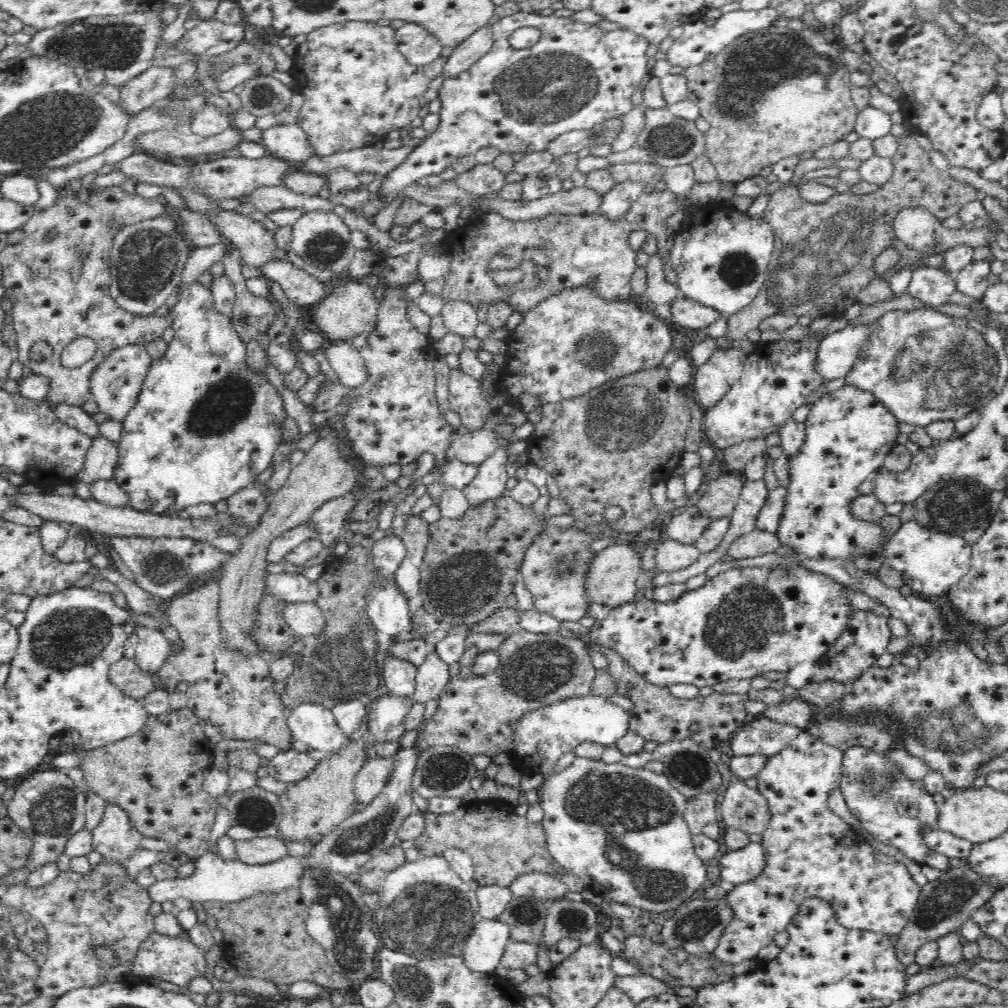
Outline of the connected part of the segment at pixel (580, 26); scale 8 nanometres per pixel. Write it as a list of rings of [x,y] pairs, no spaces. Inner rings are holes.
[[[521,10],[517,13],[512,13],[500,18],[498,22],[491,21],[490,25],[494,31],[494,45],[491,52],[487,53],[478,63],[473,64],[468,70],[466,70],[466,72],[458,73],[455,77],[445,78],[445,81],[439,90],[438,99],[441,101],[441,106],[438,113],[441,122],[440,126],[438,126],[438,130],[427,135],[424,142],[421,142],[416,146],[414,152],[412,152],[412,154],[410,154],[410,156],[398,166],[398,168],[394,168],[390,174],[384,175],[384,182],[382,182],[380,188],[380,191],[382,191],[382,193],[386,195],[386,199],[388,199],[388,204],[386,204],[384,208],[394,201],[393,198],[395,197],[395,192],[399,191],[403,186],[418,182],[420,178],[424,178],[424,176],[430,176],[431,174],[439,175],[446,168],[451,167],[452,161],[455,161],[459,156],[464,156],[466,153],[475,154],[479,148],[485,146],[494,146],[499,148],[500,151],[507,153],[524,152],[532,154],[544,152],[548,151],[548,146],[552,143],[552,140],[558,138],[558,136],[565,132],[578,129],[589,129],[595,124],[609,119],[611,116],[626,114],[628,111],[632,110],[630,100],[632,94],[634,94],[634,91],[638,87],[642,86],[647,77],[651,74],[650,68],[652,61],[646,55],[648,43],[643,36],[632,31],[622,29],[606,31],[605,29],[598,27],[596,24],[580,23],[574,20],[573,17],[557,17],[554,14],[544,16],[536,12],[525,13]],[[525,26],[538,28],[541,32],[540,38],[536,41],[536,44],[533,44],[529,49],[514,48],[509,41],[510,34],[512,34],[514,30],[518,30],[518,28]]]

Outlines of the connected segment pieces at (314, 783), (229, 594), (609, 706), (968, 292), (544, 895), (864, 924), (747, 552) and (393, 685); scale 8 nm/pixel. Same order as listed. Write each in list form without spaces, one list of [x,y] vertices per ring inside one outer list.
[[[364,736],[356,742],[350,741],[338,753],[318,755],[316,768],[306,778],[290,783],[280,794],[283,818],[278,838],[285,842],[319,843],[336,825],[355,813],[356,805],[359,804],[355,794],[355,777],[370,760],[365,739]]]
[[[329,431],[322,435],[317,443],[310,448],[304,458],[291,467],[291,472],[282,487],[268,499],[266,512],[260,516],[258,524],[250,529],[243,537],[238,550],[229,553],[226,562],[221,566],[219,579],[220,625],[224,639],[236,647],[248,653],[260,654],[255,648],[251,630],[253,618],[257,609],[257,602],[266,586],[266,574],[268,574],[265,554],[269,542],[280,536],[283,532],[294,527],[301,526],[309,520],[312,512],[320,508],[322,504],[354,491],[361,482],[361,471],[356,464],[352,464],[347,458],[339,454],[338,439],[335,431]]]
[[[588,693],[586,696],[566,697],[540,705],[536,710],[524,712],[512,731],[512,767],[520,771],[522,776],[542,774],[549,776],[559,759],[571,753],[584,742],[594,742],[606,746],[615,745],[629,731],[630,716],[608,700],[605,696]]]
[[[988,260],[974,261],[962,268],[956,276],[957,291],[968,298],[982,301],[989,287],[987,276],[991,272],[990,263]]]
[[[544,873],[520,875],[510,886],[516,897],[536,898],[545,901],[560,900],[568,892],[561,879]]]
[[[802,730],[800,734],[794,738],[794,742],[792,742],[790,746],[767,759],[766,765],[762,767],[761,772],[756,778],[758,781],[757,790],[768,801],[770,814],[772,815],[770,824],[768,824],[766,830],[762,832],[762,844],[767,851],[767,864],[760,876],[757,876],[754,880],[750,880],[750,882],[735,885],[734,888],[727,893],[726,899],[728,899],[728,903],[732,905],[734,920],[730,922],[730,926],[726,928],[726,934],[720,939],[720,946],[718,946],[716,950],[713,950],[714,956],[718,957],[718,959],[728,961],[728,963],[738,964],[744,960],[756,958],[758,951],[761,948],[774,942],[773,940],[776,934],[783,930],[787,930],[787,926],[795,915],[798,905],[801,903],[801,900],[804,900],[806,897],[822,897],[822,899],[830,901],[832,907],[834,907],[835,916],[838,917],[838,921],[840,921],[842,925],[846,925],[848,928],[866,929],[886,935],[899,935],[902,932],[902,929],[909,923],[910,917],[918,906],[921,887],[914,881],[914,878],[912,878],[910,872],[908,872],[908,868],[899,866],[894,858],[890,858],[887,855],[884,856],[884,854],[876,852],[876,850],[874,850],[869,844],[865,844],[864,841],[862,842],[857,831],[847,824],[840,816],[836,815],[836,813],[830,809],[830,806],[828,806],[828,798],[830,798],[830,794],[832,794],[834,790],[838,790],[838,788],[841,789],[843,776],[845,774],[845,770],[842,769],[844,761],[844,751],[823,742],[805,730]]]
[[[756,527],[729,544],[726,552],[727,559],[750,558],[776,552],[780,544],[777,533]]]
[[[388,653],[382,670],[382,680],[390,695],[411,697],[415,689],[417,668],[412,662],[396,658]]]

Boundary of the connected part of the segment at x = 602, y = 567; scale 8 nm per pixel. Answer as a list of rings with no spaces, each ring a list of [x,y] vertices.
[[[612,543],[603,550],[593,553],[587,567],[583,570],[583,592],[588,601],[604,604],[616,608],[622,604],[630,603],[636,596],[636,579],[641,570],[640,553],[633,549],[633,546]]]

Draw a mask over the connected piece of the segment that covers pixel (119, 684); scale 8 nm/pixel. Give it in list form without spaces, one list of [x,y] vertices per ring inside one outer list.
[[[122,657],[108,669],[110,682],[125,695],[143,699],[153,690],[153,675],[142,672],[134,659]]]

